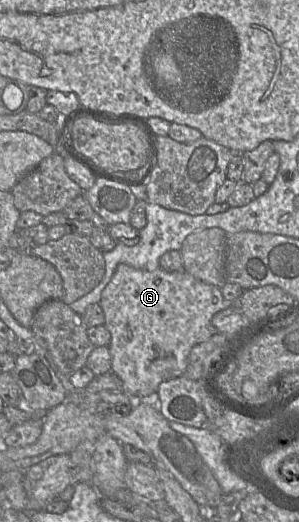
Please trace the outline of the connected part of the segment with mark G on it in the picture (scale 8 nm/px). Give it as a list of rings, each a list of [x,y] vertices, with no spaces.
[[[119,264],[102,291],[100,305],[105,316],[104,325],[111,335],[111,371],[122,381],[124,391],[134,400],[152,399],[160,383],[183,376],[191,349],[218,333],[212,317],[231,304],[223,297],[220,287],[197,279],[185,270],[168,272],[161,267],[141,270]]]

